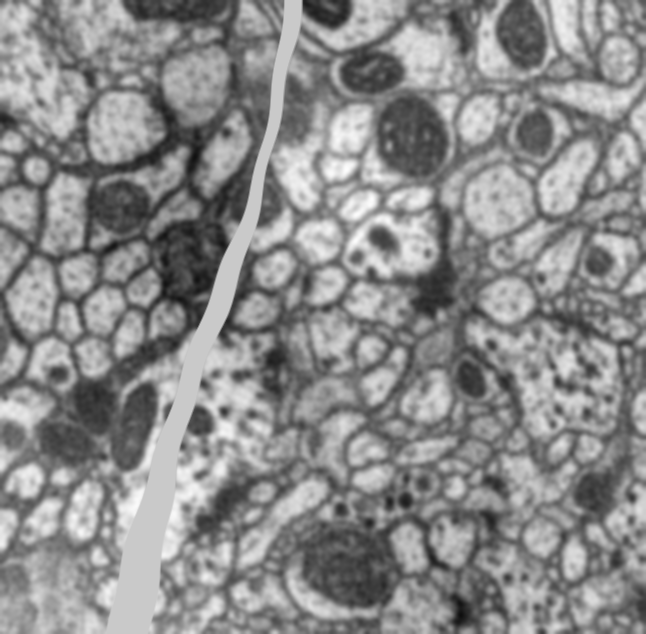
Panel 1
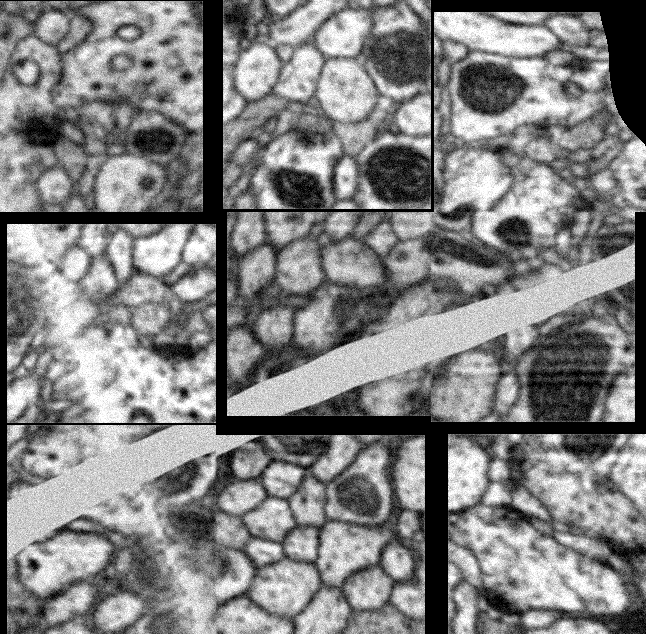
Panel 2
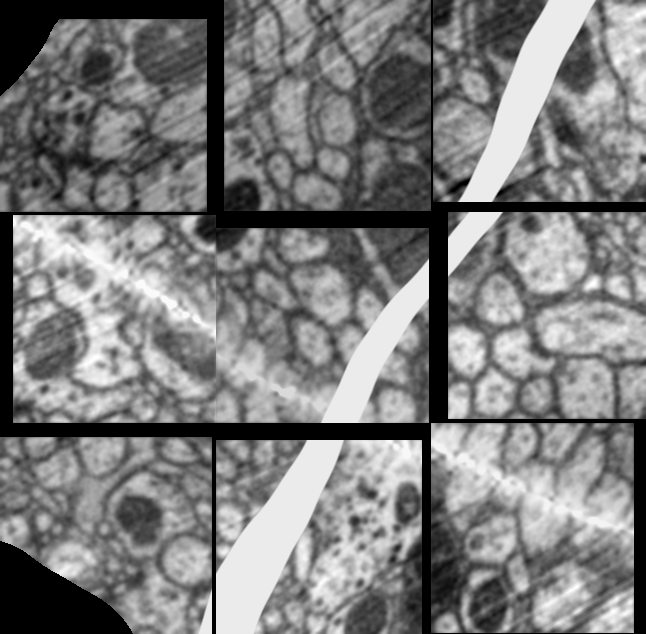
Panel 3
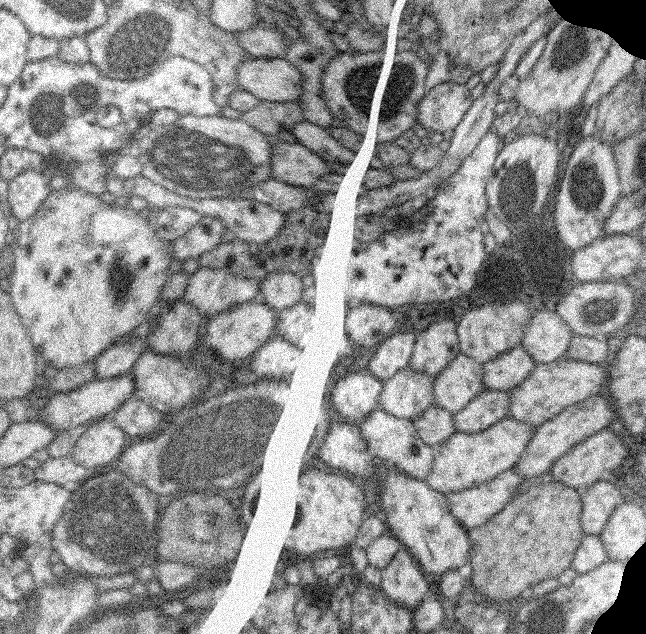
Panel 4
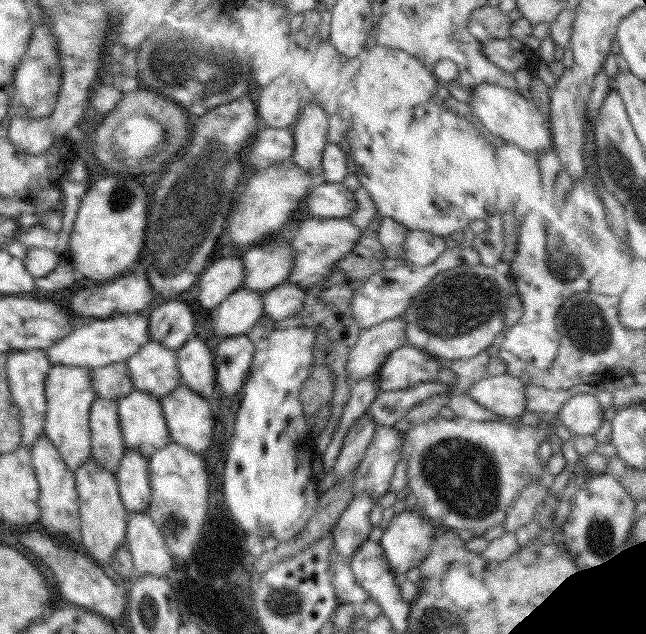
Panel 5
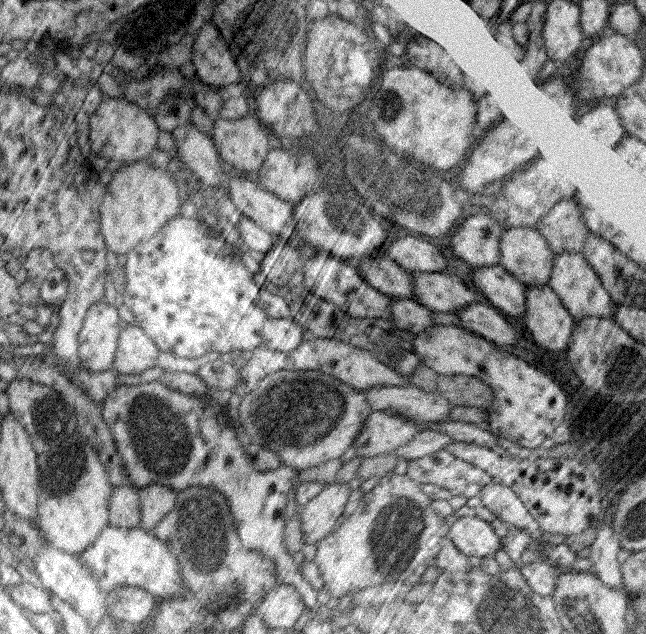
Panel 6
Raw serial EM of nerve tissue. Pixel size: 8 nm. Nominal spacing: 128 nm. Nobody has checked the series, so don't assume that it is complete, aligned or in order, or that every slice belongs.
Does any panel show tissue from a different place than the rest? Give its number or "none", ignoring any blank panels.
none

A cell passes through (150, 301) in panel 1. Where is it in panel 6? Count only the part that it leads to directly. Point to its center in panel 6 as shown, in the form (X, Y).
(524, 252)

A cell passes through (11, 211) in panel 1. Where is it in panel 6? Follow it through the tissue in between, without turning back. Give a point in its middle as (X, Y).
(639, 119)

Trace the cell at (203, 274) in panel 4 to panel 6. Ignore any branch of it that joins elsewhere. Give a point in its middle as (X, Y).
(338, 281)

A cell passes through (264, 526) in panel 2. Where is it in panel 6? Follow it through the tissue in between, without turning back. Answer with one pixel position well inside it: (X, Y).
(581, 291)

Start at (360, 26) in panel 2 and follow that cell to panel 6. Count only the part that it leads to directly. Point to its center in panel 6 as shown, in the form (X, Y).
(96, 349)

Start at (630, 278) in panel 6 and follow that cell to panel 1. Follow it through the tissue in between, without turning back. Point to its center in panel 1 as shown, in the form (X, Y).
(76, 276)

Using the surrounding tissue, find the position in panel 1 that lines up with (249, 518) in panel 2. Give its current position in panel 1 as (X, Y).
(100, 336)

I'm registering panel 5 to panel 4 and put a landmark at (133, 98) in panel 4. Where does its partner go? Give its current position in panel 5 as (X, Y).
(549, 299)

